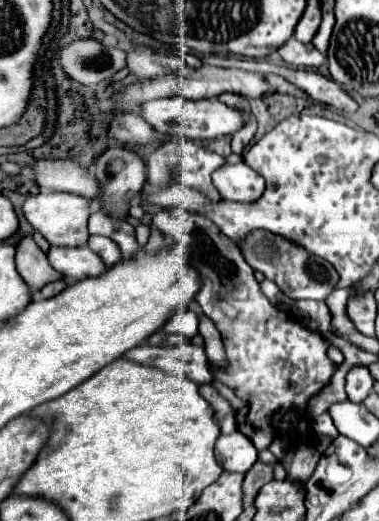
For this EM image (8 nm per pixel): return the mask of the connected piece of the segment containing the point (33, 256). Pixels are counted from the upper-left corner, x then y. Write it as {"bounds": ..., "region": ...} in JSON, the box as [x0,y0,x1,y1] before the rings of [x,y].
{"bounds":[16,236,64,296],"region":[[[30,236],[22,238],[16,248],[16,268],[20,276],[26,280],[26,284],[32,288],[34,296],[36,290],[40,290],[42,286],[64,278],[48,264],[46,254],[36,246],[36,242]]]}

